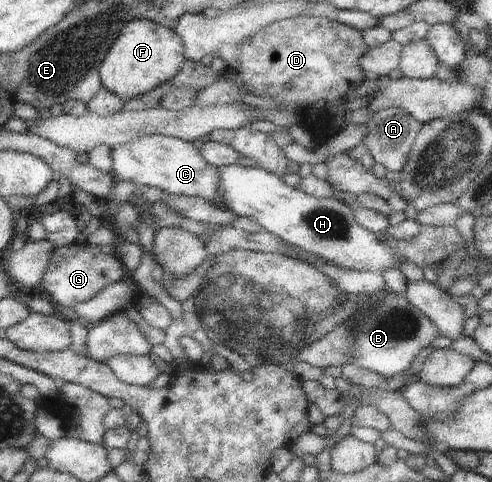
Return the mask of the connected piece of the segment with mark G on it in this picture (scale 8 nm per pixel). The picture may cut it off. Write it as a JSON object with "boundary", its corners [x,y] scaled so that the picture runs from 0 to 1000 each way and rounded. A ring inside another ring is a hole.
{"boundary":[[[150,502],[138,510],[116,512],[106,525],[98,556],[87,568],[81,591],[89,606],[102,610],[102,618],[106,618],[104,627],[114,637],[120,633],[122,637],[130,635],[130,639],[148,639],[150,633],[175,627],[193,616],[195,610],[207,606],[209,600],[215,600],[230,585],[244,583],[248,575],[260,575],[260,568],[262,560],[252,556],[252,548],[248,548],[236,523],[222,527],[220,519],[201,519],[195,510],[167,512]]]}

